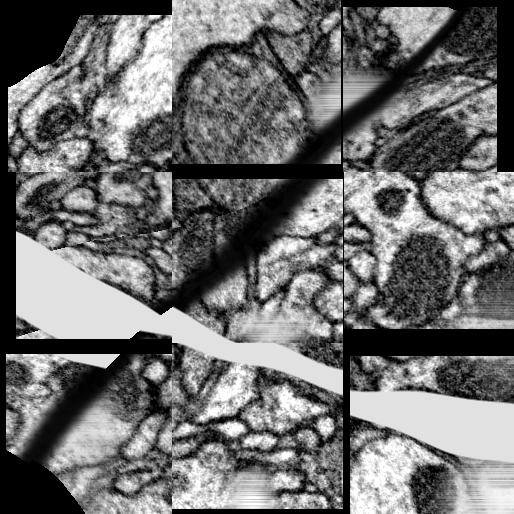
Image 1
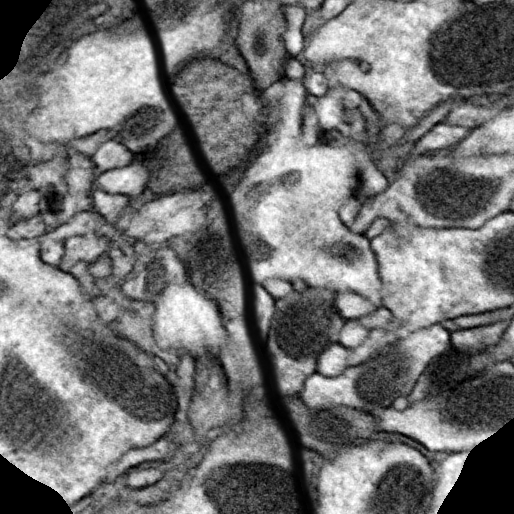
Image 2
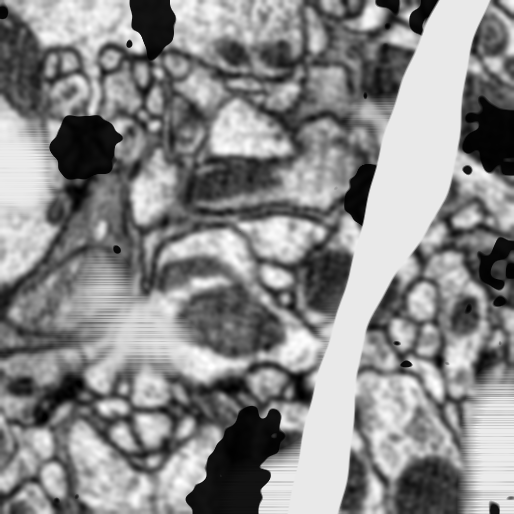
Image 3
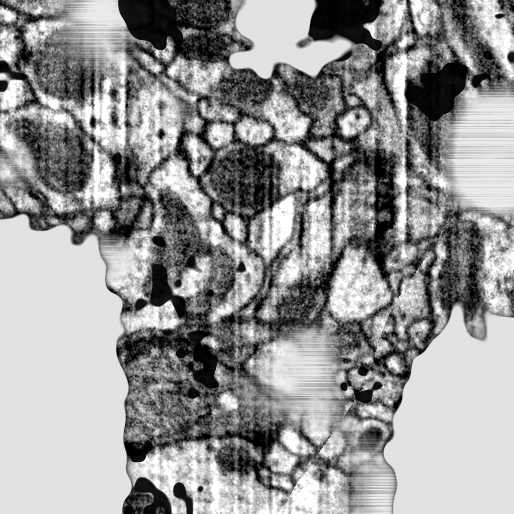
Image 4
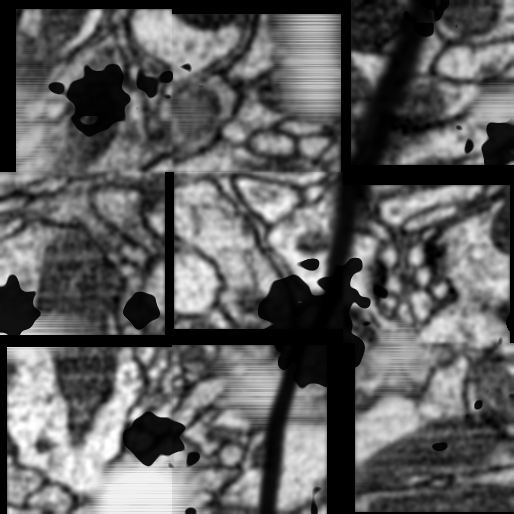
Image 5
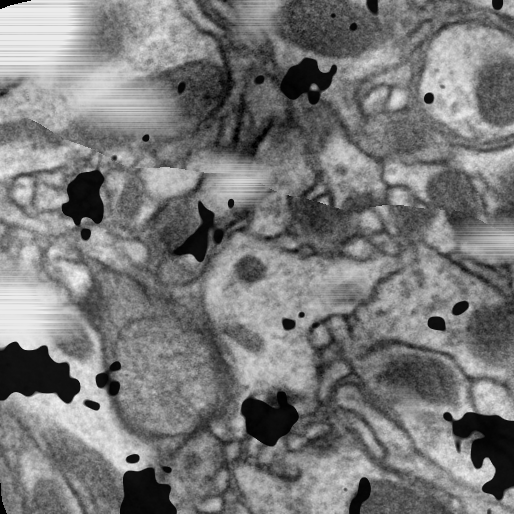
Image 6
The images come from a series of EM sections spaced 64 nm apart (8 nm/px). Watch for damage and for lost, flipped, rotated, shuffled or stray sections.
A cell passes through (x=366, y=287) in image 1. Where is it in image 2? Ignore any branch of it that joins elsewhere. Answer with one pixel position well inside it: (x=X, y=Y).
(x=428, y=275)

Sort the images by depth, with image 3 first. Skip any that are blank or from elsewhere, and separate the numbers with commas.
3, 4, 2, 6, 5, 1

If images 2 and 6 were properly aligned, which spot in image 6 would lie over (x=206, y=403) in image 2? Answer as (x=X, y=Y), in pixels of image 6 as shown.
(x=256, y=96)

